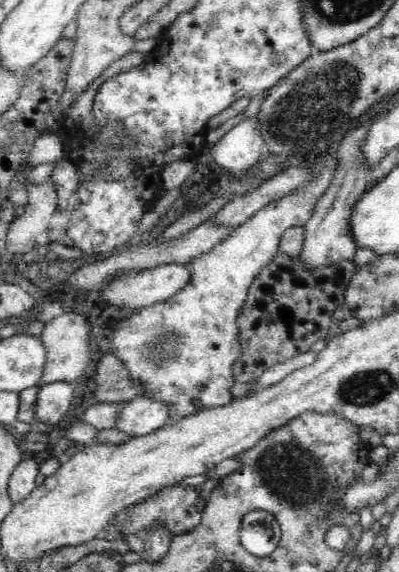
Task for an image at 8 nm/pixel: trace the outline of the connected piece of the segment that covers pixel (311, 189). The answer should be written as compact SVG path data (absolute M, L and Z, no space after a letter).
M331 155L324 168L303 187L291 192L280 200L263 206L250 220L234 229L222 242L214 245L210 252L191 261L190 280L186 286L164 302L153 304L145 309L137 309L112 327L112 348L120 363L126 366L130 379L138 381L144 389L142 396L162 401L170 411L170 418L180 421L204 408L227 406L234 400L230 390L236 380L233 376L234 365L242 356L242 345L238 339L238 314L244 306L254 278L272 264L276 250L285 230L292 226L305 226L314 208L339 168L338 159Z

